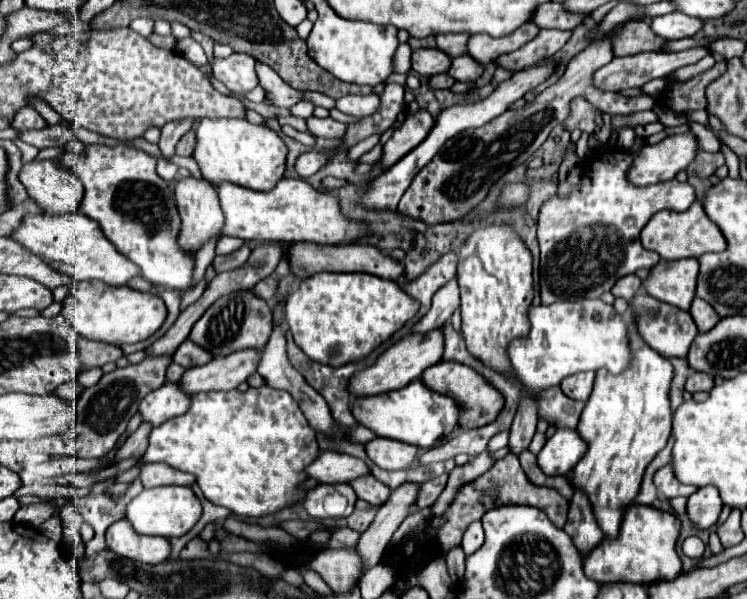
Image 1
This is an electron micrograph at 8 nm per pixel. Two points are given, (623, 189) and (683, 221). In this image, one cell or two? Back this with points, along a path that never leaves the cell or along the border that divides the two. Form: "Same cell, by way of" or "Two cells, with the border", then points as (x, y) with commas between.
Two cells, with the border (661, 260), (657, 252), (648, 250), (641, 243), (640, 234), (644, 226), (660, 210), (686, 211), (699, 199)

